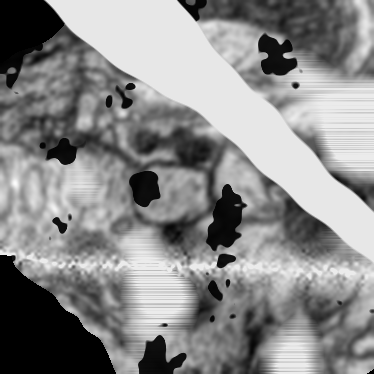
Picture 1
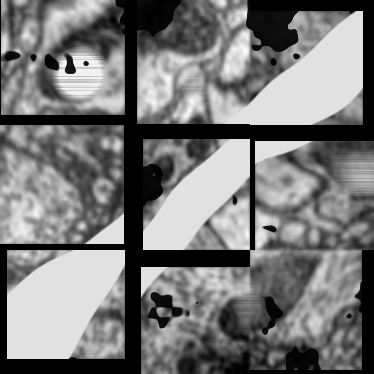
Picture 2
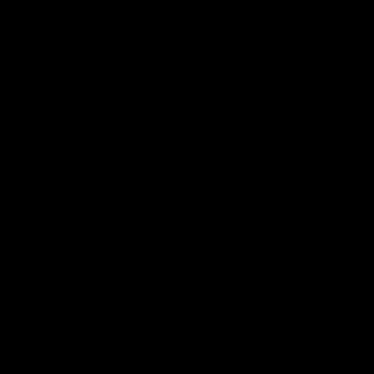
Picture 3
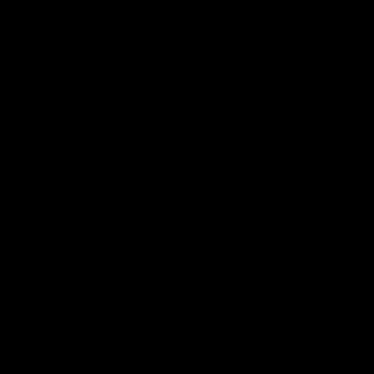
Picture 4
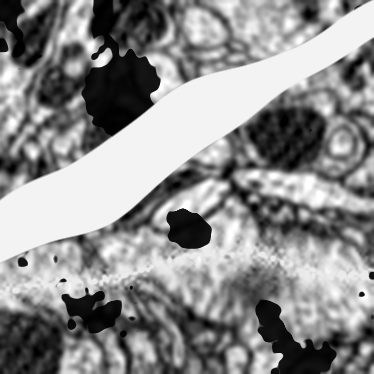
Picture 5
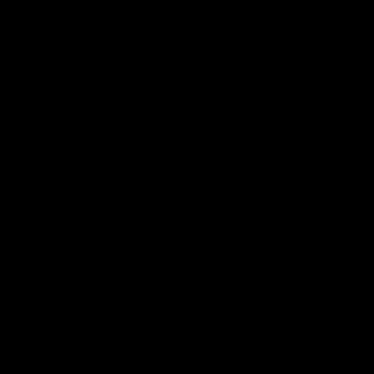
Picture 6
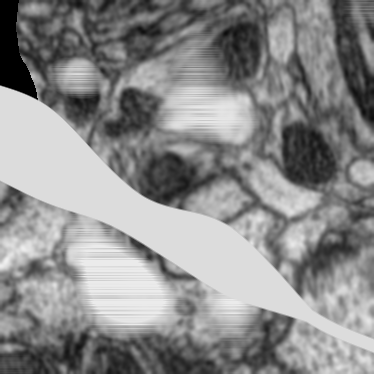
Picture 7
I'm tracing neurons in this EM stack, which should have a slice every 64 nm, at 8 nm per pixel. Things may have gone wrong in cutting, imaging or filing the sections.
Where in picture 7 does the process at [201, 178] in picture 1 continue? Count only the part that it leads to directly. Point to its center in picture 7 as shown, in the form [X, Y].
[216, 202]

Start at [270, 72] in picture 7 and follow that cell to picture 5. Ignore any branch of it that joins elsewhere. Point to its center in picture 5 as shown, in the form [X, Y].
[198, 55]

